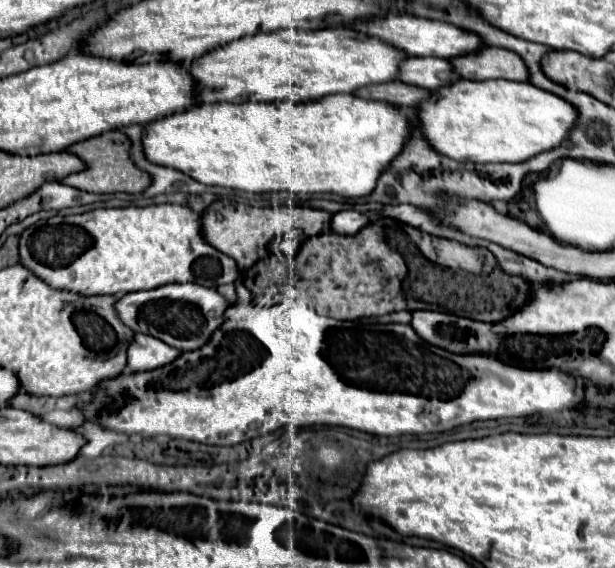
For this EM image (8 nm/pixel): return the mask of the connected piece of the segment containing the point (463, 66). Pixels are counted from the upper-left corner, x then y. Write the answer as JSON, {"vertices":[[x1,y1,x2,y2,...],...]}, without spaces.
{"vertices":[[486,47,476,55,466,55,454,59,458,73,466,79,484,81,484,79,508,79,508,81,528,81,530,73,522,57,514,51,500,47]]}

